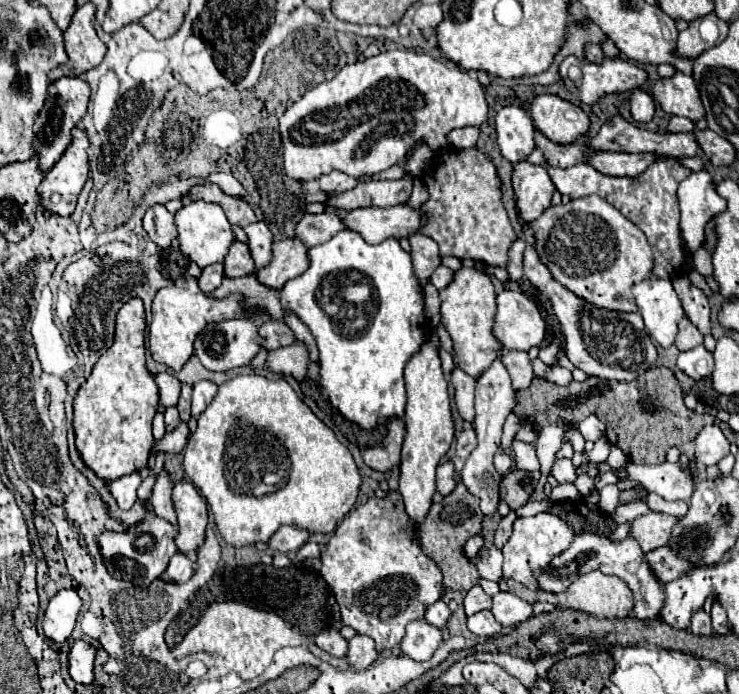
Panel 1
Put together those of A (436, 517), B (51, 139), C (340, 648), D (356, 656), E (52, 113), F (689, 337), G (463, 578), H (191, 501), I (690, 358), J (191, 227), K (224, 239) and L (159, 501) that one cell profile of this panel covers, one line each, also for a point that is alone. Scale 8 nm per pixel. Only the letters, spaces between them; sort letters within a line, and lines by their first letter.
A G
B E
C
D
F
H
I
J K
L

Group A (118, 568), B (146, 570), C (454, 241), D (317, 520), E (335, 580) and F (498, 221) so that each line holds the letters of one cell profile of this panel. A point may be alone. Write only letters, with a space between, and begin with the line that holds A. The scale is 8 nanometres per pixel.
A B
C F
D
E

